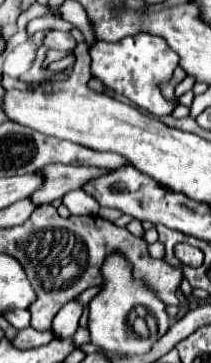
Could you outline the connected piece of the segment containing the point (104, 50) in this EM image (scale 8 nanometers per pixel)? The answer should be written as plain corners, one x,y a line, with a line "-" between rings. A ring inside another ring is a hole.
136,34
116,44
96,42
90,50
90,56
92,76
112,88
116,94
128,96
136,106
152,112
154,116
172,114
172,110
176,108
176,102
166,100
158,88
158,84
166,82
172,76
174,66
178,66
178,54
174,54
174,50
166,46
164,38
152,34

